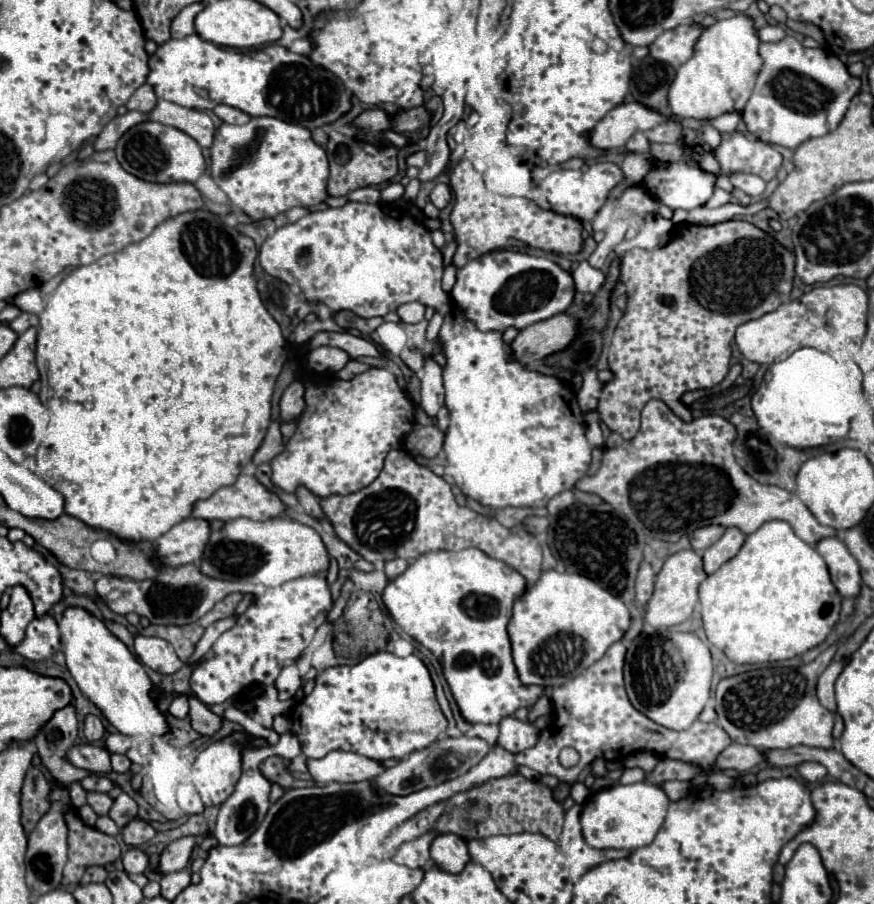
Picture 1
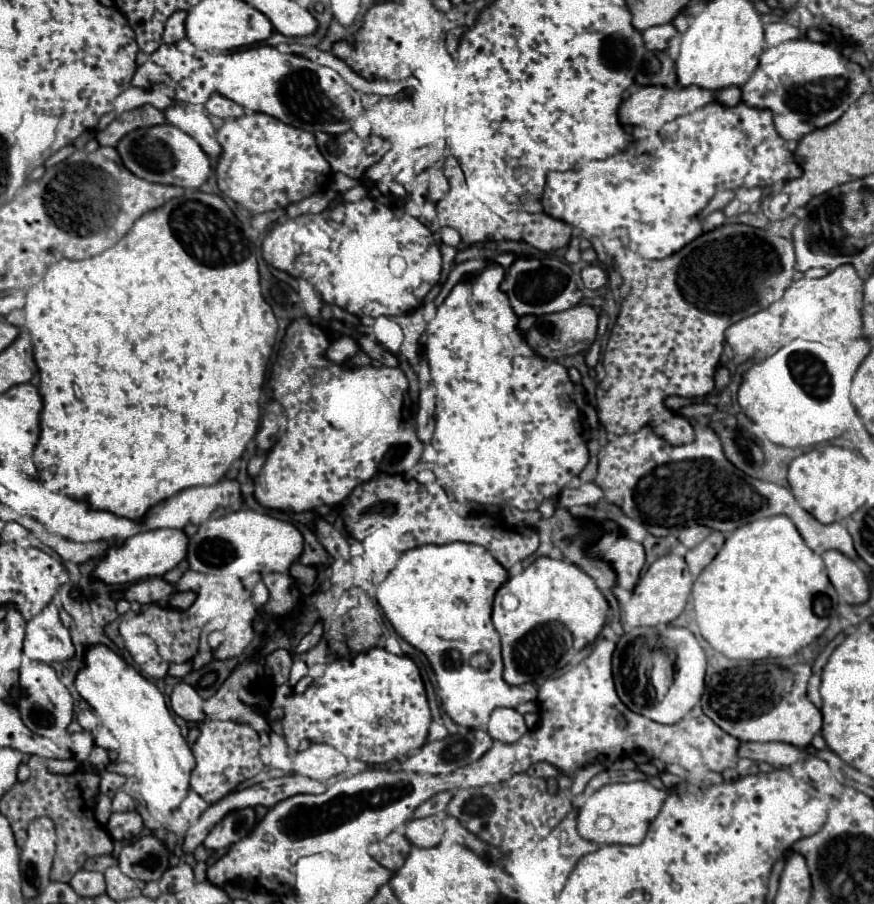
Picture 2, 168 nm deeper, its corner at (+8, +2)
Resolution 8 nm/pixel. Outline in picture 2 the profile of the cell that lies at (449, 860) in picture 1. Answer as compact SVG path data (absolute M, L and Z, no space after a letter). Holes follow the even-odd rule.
M439 816L413 818L407 822L405 836L413 846L437 846L443 836L443 822Z

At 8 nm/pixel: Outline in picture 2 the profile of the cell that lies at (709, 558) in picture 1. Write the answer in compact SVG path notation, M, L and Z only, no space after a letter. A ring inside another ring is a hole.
M711 532L701 544L697 544L697 546L691 548L691 550L687 550L685 562L687 562L689 572L691 572L693 578L701 574L701 570L711 562L711 558L715 558L715 554L721 550L723 542L725 542L725 536L723 536L723 534Z

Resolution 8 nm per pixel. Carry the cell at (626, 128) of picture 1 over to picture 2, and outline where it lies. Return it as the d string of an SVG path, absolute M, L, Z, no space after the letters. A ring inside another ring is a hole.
M639 86L621 106L619 106L619 120L621 124L631 126L645 126L645 128L659 128L677 116L689 114L691 110L697 110L699 106L705 106L707 102L715 100L715 90L699 88L699 86L685 86L685 88L665 88L665 86Z

